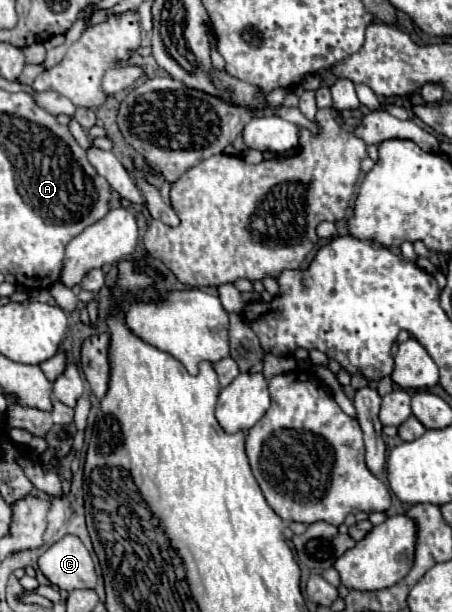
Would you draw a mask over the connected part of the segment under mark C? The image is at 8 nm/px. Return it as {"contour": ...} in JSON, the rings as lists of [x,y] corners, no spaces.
{"contour":[[[65,536],[49,546],[37,560],[45,578],[61,590],[95,588],[97,576],[91,554],[77,536]]]}

